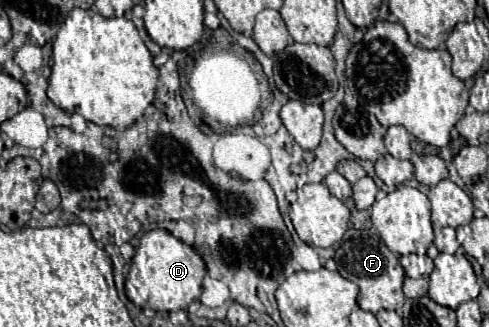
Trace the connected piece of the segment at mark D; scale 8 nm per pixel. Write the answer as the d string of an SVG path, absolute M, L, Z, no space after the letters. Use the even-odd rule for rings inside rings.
M166 229L146 231L132 257L130 271L126 277L126 295L138 307L150 307L154 311L180 311L188 309L190 303L200 299L202 279L206 265L202 257L186 243L176 239Z

